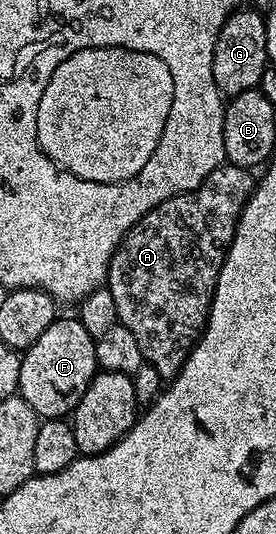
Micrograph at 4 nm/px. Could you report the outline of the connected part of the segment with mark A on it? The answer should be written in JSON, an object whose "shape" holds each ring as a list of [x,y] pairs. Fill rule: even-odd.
{"shape":[[[234,164],[218,166],[196,190],[174,195],[156,205],[124,236],[112,257],[108,286],[116,300],[118,321],[136,336],[143,360],[150,363],[164,381],[173,380],[190,356],[190,350],[202,338],[226,248],[234,236],[242,206],[254,191],[256,179],[252,175],[249,168]]]}

